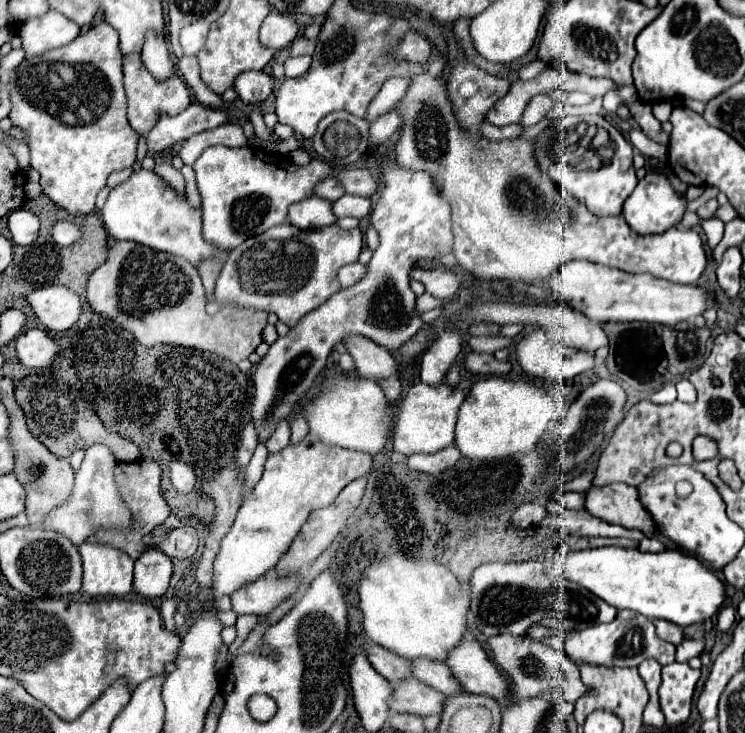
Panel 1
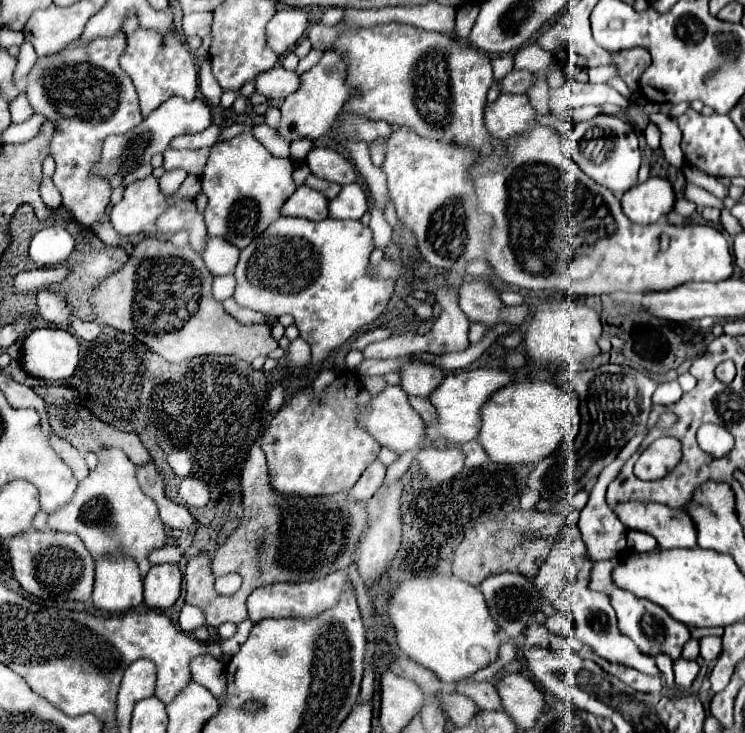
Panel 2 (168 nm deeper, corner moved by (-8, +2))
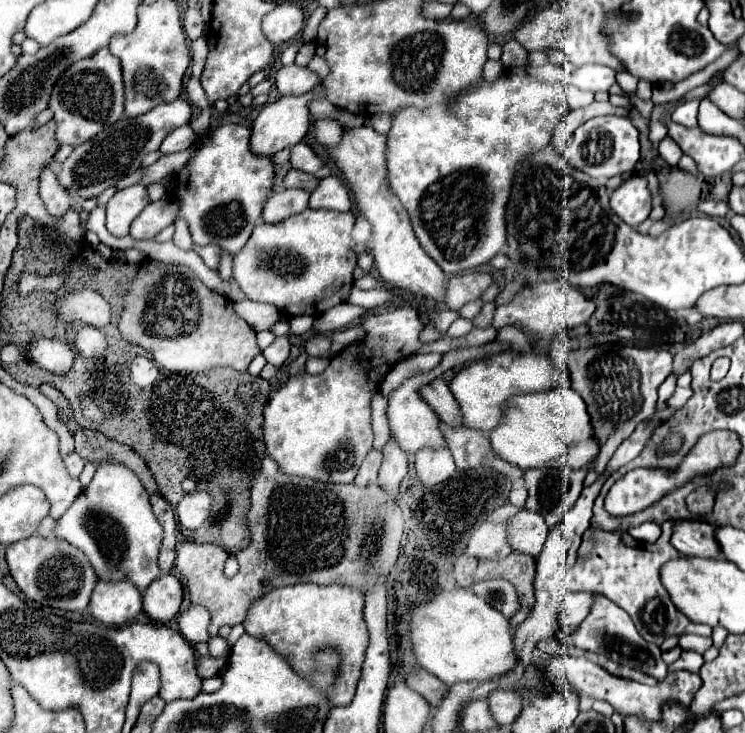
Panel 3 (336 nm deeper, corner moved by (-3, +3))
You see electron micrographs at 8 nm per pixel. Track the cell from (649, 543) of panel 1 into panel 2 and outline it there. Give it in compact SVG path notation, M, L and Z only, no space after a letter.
M636 529L628 531L628 549L630 551L652 551L656 545L658 543L650 533L642 533Z

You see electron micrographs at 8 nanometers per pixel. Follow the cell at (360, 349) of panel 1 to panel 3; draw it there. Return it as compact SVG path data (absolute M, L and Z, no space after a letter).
M435 378L429 384L419 388L421 398L427 400L427 404L433 408L433 412L449 426L461 426L459 424L459 408L453 398L453 394L447 388L447 382L443 378Z

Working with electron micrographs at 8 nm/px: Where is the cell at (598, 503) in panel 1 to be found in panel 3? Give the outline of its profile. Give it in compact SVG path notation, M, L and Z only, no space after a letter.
M677 520L671 534L671 544L683 556L721 558L719 544L713 538L715 526L701 520Z

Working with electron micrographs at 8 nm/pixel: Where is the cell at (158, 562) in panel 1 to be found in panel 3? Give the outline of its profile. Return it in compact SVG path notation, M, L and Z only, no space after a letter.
M161 574L159 580L151 582L143 592L143 610L149 618L167 622L171 620L183 602L183 588L177 576Z

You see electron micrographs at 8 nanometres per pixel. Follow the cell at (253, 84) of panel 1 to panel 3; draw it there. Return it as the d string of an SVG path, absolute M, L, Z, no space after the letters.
M283 66L275 74L275 88L281 96L299 96L313 90L319 84L315 72L301 66Z

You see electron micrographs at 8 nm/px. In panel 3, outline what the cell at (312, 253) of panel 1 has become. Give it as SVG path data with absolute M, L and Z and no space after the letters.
M311 210L289 216L279 224L259 222L247 240L245 248L233 258L233 280L239 284L247 300L275 304L283 314L323 314L349 300L353 286L353 270L357 266L357 254L351 244L351 230L355 216L351 212Z

